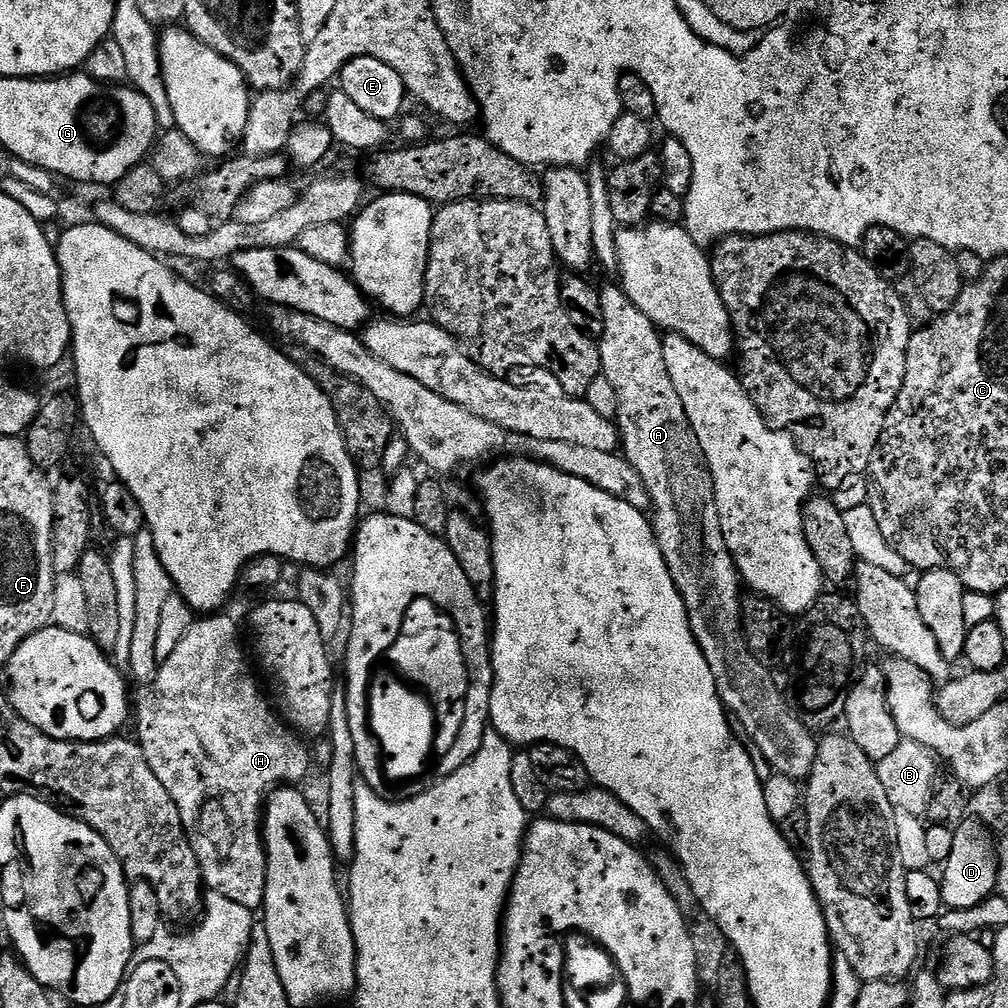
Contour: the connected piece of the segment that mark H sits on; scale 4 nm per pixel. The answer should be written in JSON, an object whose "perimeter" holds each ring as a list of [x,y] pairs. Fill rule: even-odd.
{"perimeter":[[[208,614],[203,618],[193,619],[190,630],[182,634],[182,642],[174,646],[170,658],[161,663],[158,678],[143,689],[140,701],[134,704],[134,724],[136,720],[135,739],[140,745],[142,754],[146,754],[146,762],[150,762],[150,770],[158,774],[158,782],[170,790],[170,798],[174,798],[174,806],[178,806],[178,814],[182,818],[182,826],[190,838],[190,846],[198,858],[198,866],[204,875],[205,885],[211,891],[222,894],[222,898],[230,898],[230,902],[238,902],[238,906],[246,906],[253,910],[264,907],[267,886],[267,854],[265,852],[264,833],[262,831],[262,809],[268,797],[281,786],[296,786],[308,779],[314,768],[314,756],[303,744],[305,741],[281,717],[277,709],[268,705],[264,692],[258,681],[252,677],[252,668],[248,665],[248,656],[244,653],[244,644],[240,641],[240,628],[224,614]]]}

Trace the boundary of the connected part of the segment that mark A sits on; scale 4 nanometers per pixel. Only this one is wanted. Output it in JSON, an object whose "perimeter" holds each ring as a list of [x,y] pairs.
{"perimeter":[[[619,283],[603,285],[600,288],[600,297],[602,318],[606,318],[604,332],[598,338],[600,367],[602,375],[610,378],[614,390],[618,390],[618,414],[615,423],[620,430],[622,454],[628,459],[630,466],[634,466],[634,470],[642,474],[642,482],[648,488],[648,496],[652,500],[651,511],[656,512],[656,520],[654,516],[651,521],[652,531],[655,532],[658,546],[666,558],[666,566],[674,578],[674,586],[678,594],[682,594],[682,602],[690,618],[690,630],[702,654],[706,654],[706,662],[710,662],[720,701],[734,717],[735,723],[744,727],[743,735],[750,744],[752,739],[751,747],[764,755],[765,762],[772,767],[771,771],[775,775],[797,782],[807,781],[814,766],[818,740],[817,737],[812,737],[815,736],[813,729],[807,728],[800,721],[789,697],[780,693],[775,678],[768,673],[771,672],[769,665],[763,664],[754,655],[744,637],[740,573],[736,571],[736,564],[726,546],[726,538],[722,538],[722,522],[718,518],[714,482],[702,454],[702,446],[698,446],[698,434],[694,434],[694,426],[690,426],[690,418],[686,418],[682,398],[678,398],[678,390],[674,390],[674,382],[670,382],[670,373],[666,371],[666,362],[662,358],[664,341],[661,329],[657,328],[654,322],[650,322],[650,318],[646,318],[646,314],[642,314],[642,310],[638,310],[634,302],[630,302]]]}

